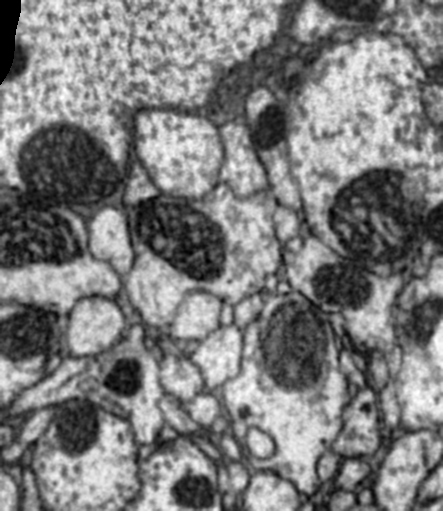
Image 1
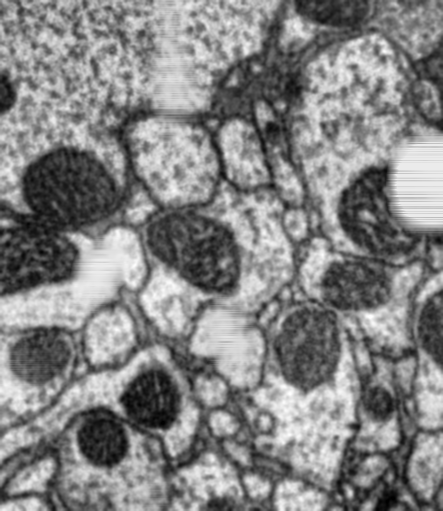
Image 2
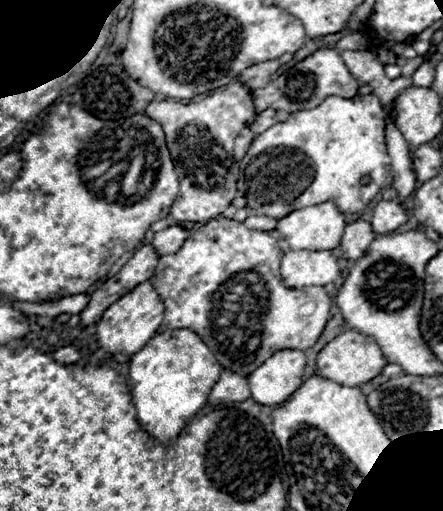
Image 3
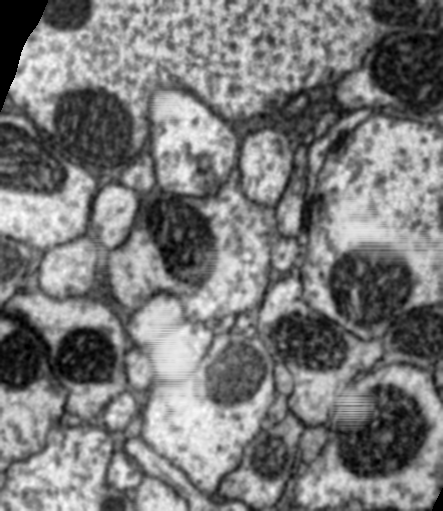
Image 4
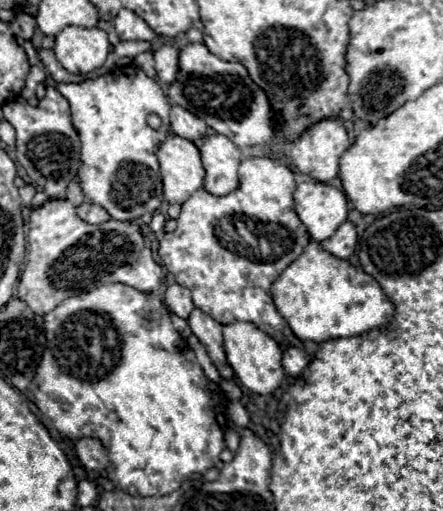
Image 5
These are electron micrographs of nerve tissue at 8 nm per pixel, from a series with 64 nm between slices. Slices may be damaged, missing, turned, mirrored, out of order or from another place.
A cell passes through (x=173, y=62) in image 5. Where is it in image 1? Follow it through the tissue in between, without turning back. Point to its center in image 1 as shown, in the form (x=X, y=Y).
(x=204, y=409)

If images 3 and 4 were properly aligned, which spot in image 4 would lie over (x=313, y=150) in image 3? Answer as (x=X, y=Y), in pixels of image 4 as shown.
(x=222, y=415)

